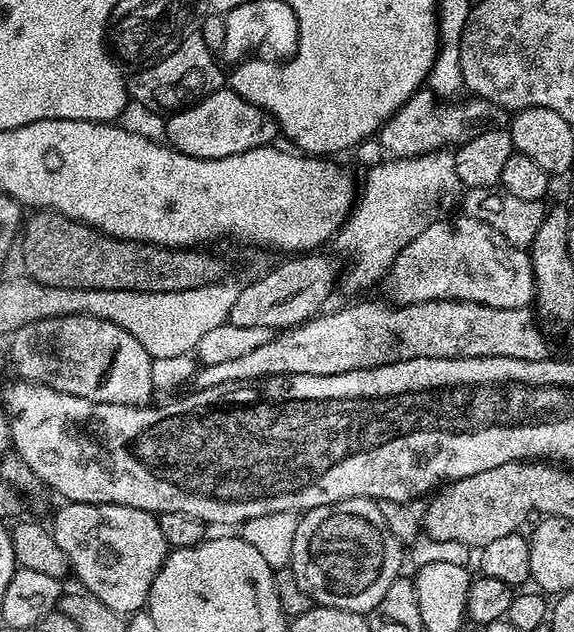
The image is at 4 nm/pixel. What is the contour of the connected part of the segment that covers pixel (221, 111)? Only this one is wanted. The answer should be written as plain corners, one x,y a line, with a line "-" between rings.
221,88
185,110
169,113
164,138
173,150
186,156
218,160
238,156
238,152
250,152
250,148
273,145
278,138
278,127
276,119
262,108
250,104
250,100
242,100
231,88

